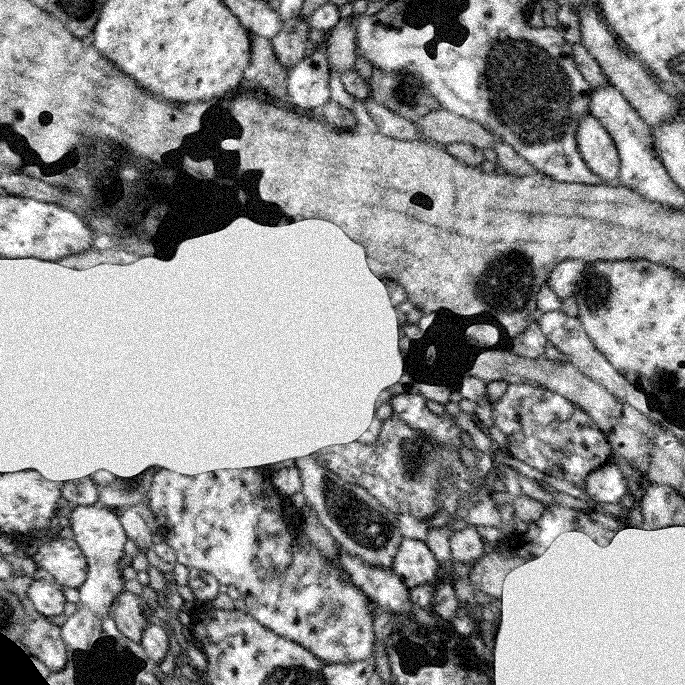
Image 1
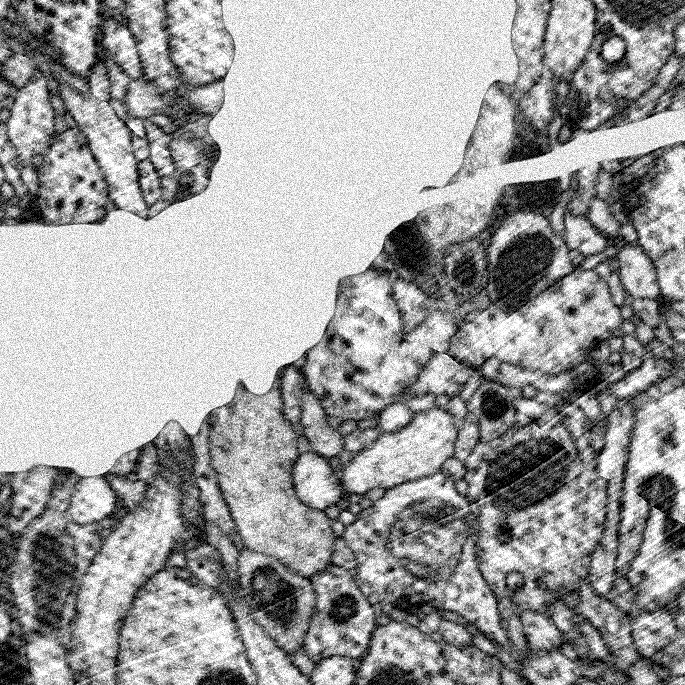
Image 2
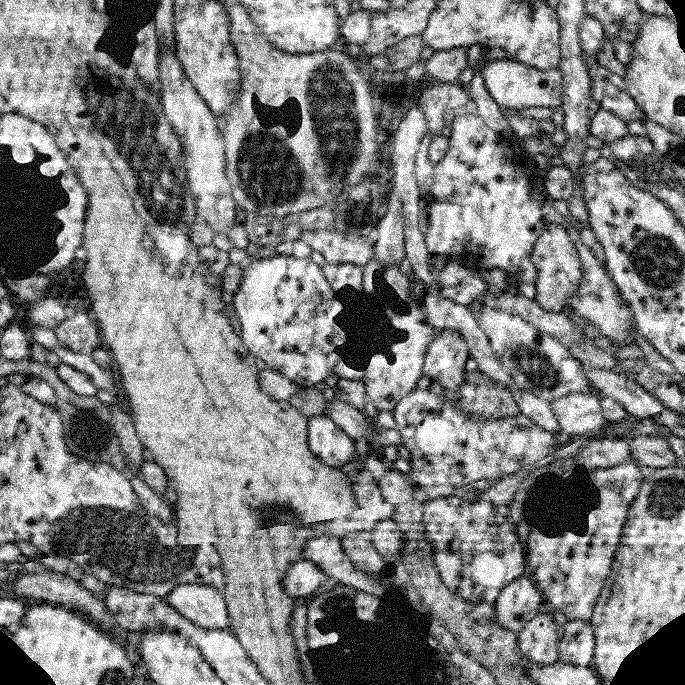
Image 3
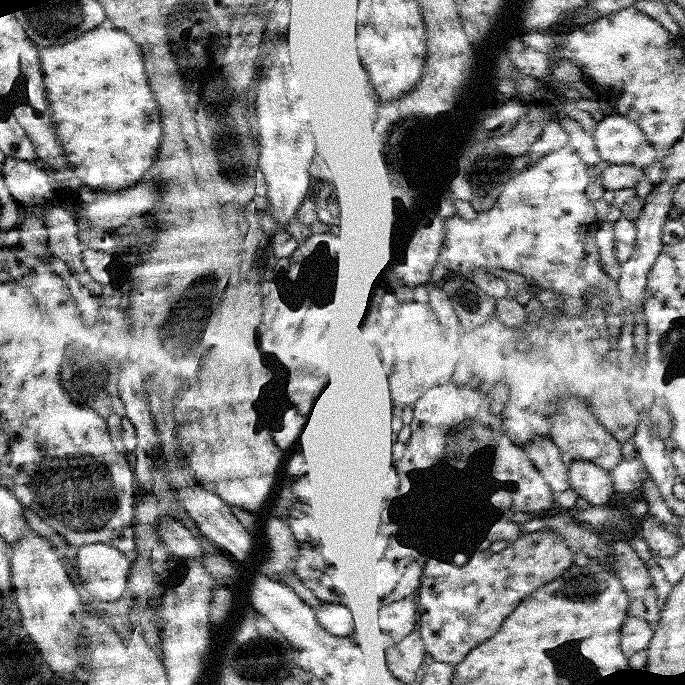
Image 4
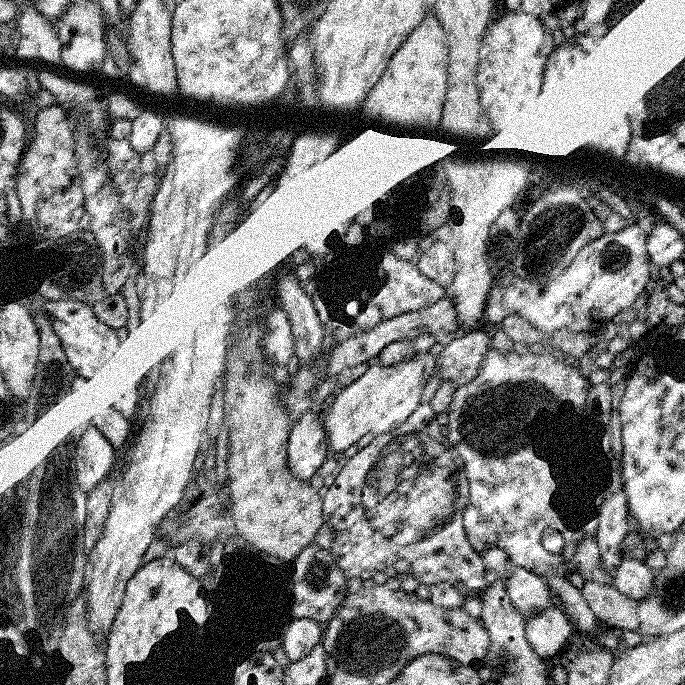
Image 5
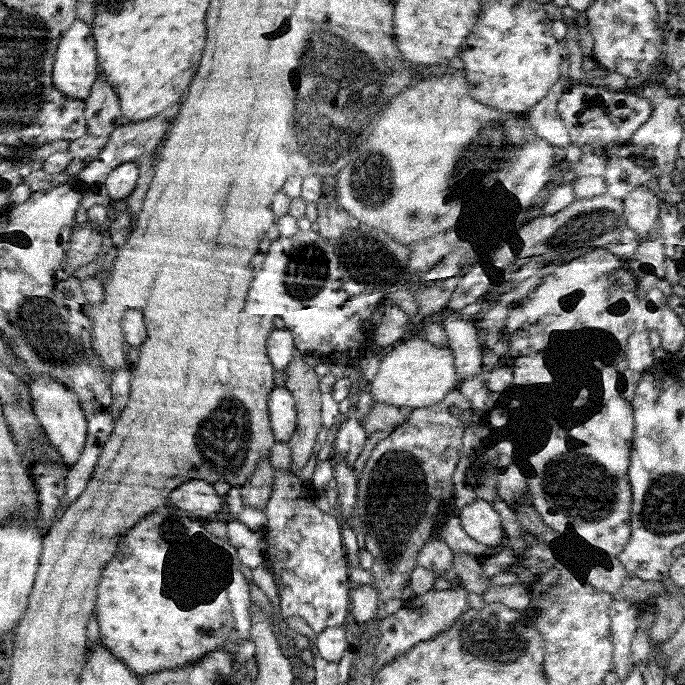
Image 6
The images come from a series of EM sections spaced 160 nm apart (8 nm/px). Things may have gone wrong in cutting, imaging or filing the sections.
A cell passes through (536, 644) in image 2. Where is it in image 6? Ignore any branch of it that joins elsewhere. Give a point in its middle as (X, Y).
(480, 522)

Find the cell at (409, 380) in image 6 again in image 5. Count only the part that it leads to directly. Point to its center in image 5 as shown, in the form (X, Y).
(386, 400)

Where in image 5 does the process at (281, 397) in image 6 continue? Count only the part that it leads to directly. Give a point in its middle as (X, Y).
(307, 449)

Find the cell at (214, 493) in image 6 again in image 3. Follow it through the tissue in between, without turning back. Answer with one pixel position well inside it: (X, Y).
(302, 579)

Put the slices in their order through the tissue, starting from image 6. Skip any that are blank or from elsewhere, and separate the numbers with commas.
6, 1, 3, 4, 2, 5

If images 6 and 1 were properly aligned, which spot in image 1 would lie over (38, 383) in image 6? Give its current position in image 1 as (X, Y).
(580, 96)

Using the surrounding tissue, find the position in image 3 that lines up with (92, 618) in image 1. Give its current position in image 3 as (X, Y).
(599, 68)

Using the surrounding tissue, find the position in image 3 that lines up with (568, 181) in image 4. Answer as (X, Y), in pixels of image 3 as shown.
(489, 145)

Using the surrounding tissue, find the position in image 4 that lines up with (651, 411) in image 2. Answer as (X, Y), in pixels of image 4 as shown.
(657, 272)

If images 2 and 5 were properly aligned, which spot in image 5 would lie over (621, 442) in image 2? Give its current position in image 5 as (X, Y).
(625, 418)

